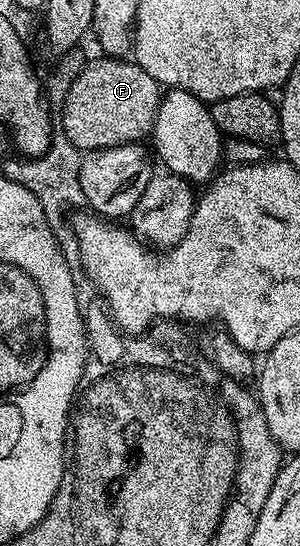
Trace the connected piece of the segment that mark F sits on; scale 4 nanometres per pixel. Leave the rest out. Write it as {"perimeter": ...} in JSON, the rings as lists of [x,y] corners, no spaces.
{"perimeter":[[[107,55],[99,59],[101,61],[89,60],[74,83],[70,83],[66,99],[58,109],[58,125],[64,128],[62,136],[81,151],[143,142],[151,134],[158,115],[162,96],[160,82],[146,75],[135,60]]]}

